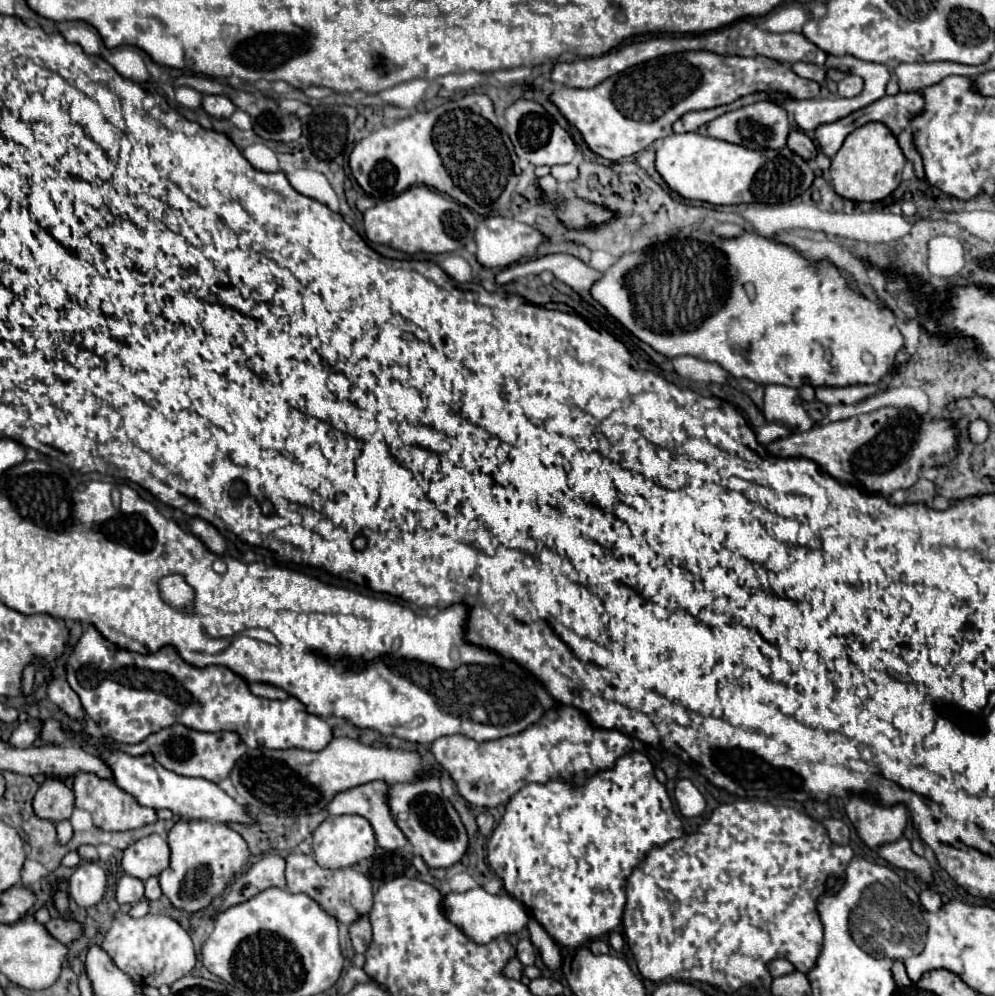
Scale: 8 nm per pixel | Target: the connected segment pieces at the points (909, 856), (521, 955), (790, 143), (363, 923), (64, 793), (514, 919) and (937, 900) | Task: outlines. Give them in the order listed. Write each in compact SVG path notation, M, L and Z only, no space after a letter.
M905 837L899 839L899 841L895 841L895 843L887 843L887 845L879 847L879 855L889 865L915 873L923 883L927 883L927 885L933 883L933 873L931 873L931 867L927 863L927 859L915 855L911 851L911 843Z
M529 939L519 941L519 945L517 945L517 959L521 961L521 965L533 965L535 963L535 949L533 949Z
M791 131L789 139L787 139L787 147L805 161L811 161L811 159L817 157L815 143L803 131Z
M359 917L351 925L349 935L351 935L351 943L353 943L355 953L365 953L369 941L371 941L371 925L369 925L369 919L367 917Z
M47 779L33 797L35 815L53 823L69 819L73 809L73 791L59 779Z
M475 887L465 893L449 893L443 901L443 911L457 925L471 941L475 943L489 943L491 939L499 935L511 935L511 933L521 933L527 927L529 915L527 909L513 899L511 895L489 895L483 887Z
M925 889L919 897L921 897L921 905L927 911L939 911L941 909L941 897L937 893L933 893L931 889Z

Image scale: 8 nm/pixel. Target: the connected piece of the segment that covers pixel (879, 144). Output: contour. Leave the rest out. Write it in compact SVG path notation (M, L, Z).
M867 123L855 129L831 159L831 185L851 201L881 201L899 187L903 167L905 157L895 135L883 123Z

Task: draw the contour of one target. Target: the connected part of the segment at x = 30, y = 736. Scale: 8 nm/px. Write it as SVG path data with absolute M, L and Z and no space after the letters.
M29 719L25 723L21 723L9 737L7 745L9 747L31 747L37 741L37 733L39 733L39 719Z

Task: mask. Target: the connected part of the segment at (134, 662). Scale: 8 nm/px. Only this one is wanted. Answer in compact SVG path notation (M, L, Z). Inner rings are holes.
M93 625L87 627L79 643L75 645L71 657L67 659L67 681L71 689L79 695L85 713L99 725L103 737L111 737L117 743L139 743L147 735L169 727L173 723L183 723L197 731L235 731L249 748L267 747L267 749L305 749L321 751L333 739L329 723L317 715L305 711L305 705L295 697L285 701L271 701L257 697L249 691L247 683L227 667L209 665L193 667L179 657L173 645L161 647L157 653L141 655L131 651L121 651L117 645L107 641Z

